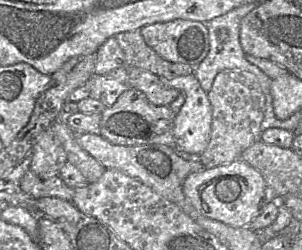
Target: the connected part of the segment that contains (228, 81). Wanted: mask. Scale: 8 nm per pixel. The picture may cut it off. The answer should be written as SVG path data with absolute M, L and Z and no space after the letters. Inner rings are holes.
M244 70L221 71L207 94L212 107L210 141L206 150L198 156L205 169L226 165L241 158L247 148L259 141L265 110L265 96L258 80Z

